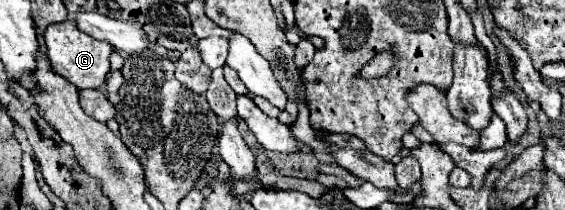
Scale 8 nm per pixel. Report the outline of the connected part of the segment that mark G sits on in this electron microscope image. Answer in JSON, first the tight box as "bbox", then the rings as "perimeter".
{"bbox":[44,20,112,88],"perimeter":[[[64,20],[58,24],[48,26],[44,32],[44,42],[46,42],[46,54],[52,64],[52,70],[60,76],[64,76],[68,82],[72,82],[76,88],[100,88],[110,72],[110,52],[112,46],[108,42],[92,40],[92,36],[76,30],[74,20]]]}

